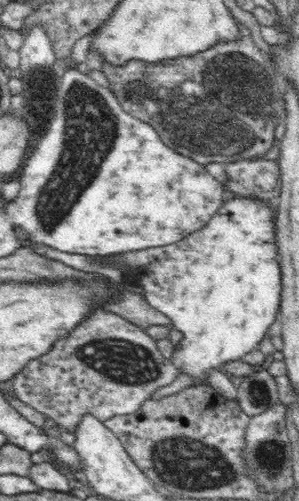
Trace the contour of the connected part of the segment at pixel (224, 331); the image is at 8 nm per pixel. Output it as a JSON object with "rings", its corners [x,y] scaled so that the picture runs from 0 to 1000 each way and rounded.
{"rings":[[[773,399],[773,403],[746,407],[719,423],[719,431],[692,443],[692,451],[679,451],[679,459],[639,467],[632,475],[619,475],[619,479],[605,479],[592,487],[572,487],[572,491],[545,491],[545,495],[498,495],[498,499],[472,499],[472,503],[418,505],[418,515],[445,527],[445,539],[438,539],[431,551],[465,547],[465,563],[485,571],[485,583],[492,583],[488,603],[498,603],[505,613],[518,615],[528,623],[562,631],[575,643],[572,655],[589,661],[595,659],[605,667],[595,681],[579,681],[585,691],[579,691],[579,709],[569,721],[579,733],[592,737],[595,749],[625,749],[645,756],[635,770],[702,770],[696,756],[706,754],[706,745],[716,739],[753,745],[749,735],[759,727],[799,723],[833,703],[866,695],[866,683],[886,675],[886,663],[920,643],[943,599],[940,531],[926,527],[926,491],[920,491],[920,483],[906,483],[920,467],[923,463],[913,463],[913,451],[906,451],[906,423],[873,403],[846,403],[846,399]]]}

